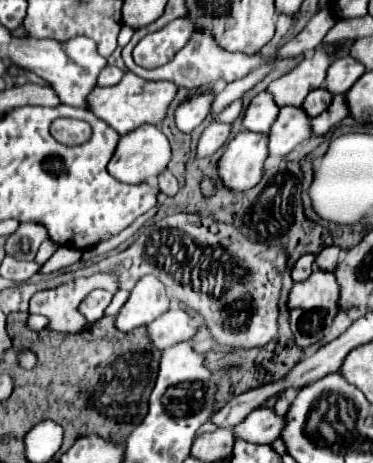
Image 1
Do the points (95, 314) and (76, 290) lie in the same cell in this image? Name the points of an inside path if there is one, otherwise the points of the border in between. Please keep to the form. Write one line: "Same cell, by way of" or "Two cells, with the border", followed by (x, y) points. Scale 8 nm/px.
Two cells, with the border (88, 325), (85, 317), (81, 316), (79, 312), (79, 304), (84, 300), (84, 297), (87, 297), (88, 293), (99, 288), (113, 294)

